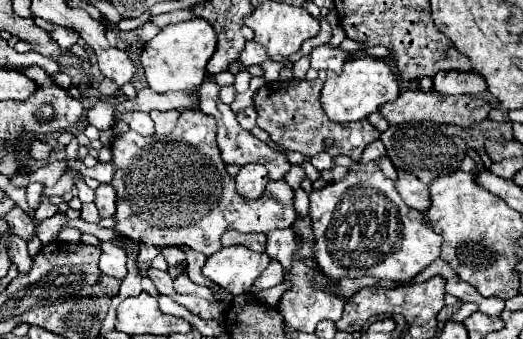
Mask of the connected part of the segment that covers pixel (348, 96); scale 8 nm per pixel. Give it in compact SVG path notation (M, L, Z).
M363 57L363 59L351 59L343 65L343 73L327 73L325 85L321 89L321 107L325 115L335 123L349 123L359 121L367 117L369 113L377 111L383 103L395 101L399 95L399 83L395 79L395 73L385 61Z

